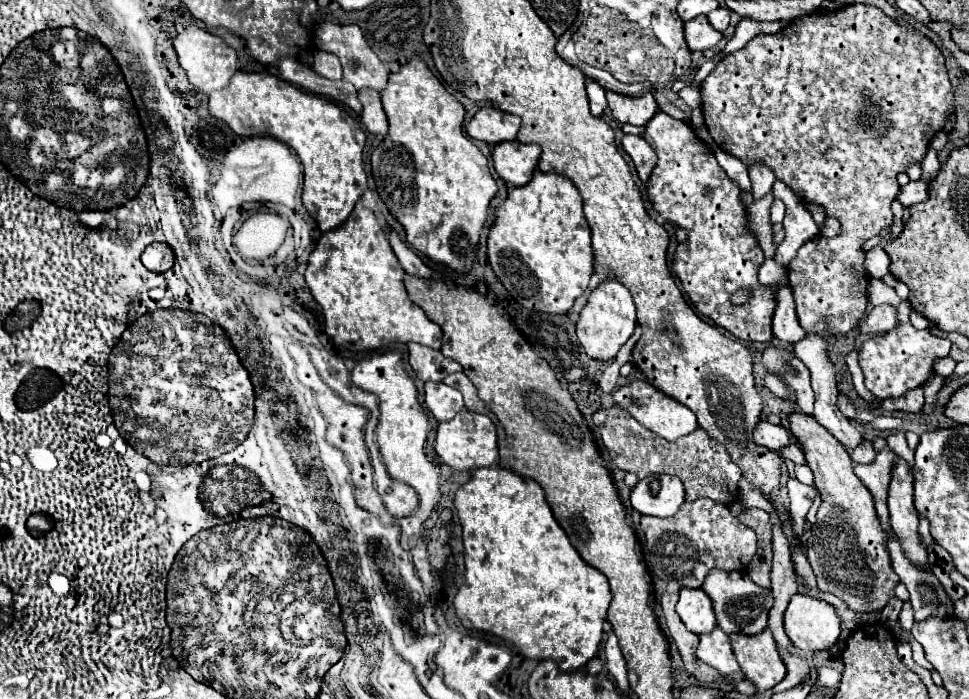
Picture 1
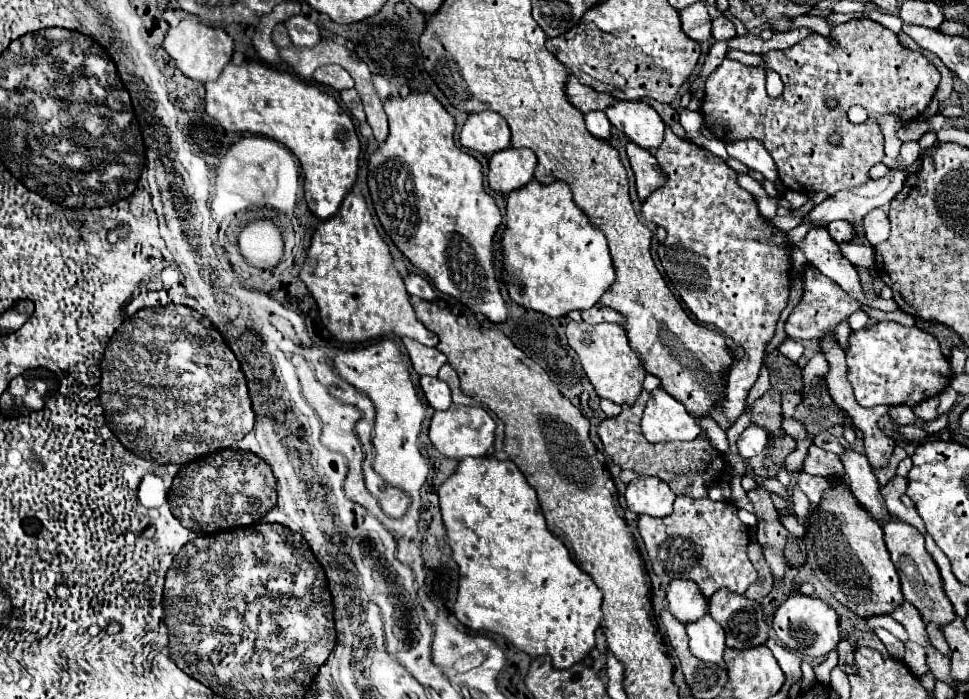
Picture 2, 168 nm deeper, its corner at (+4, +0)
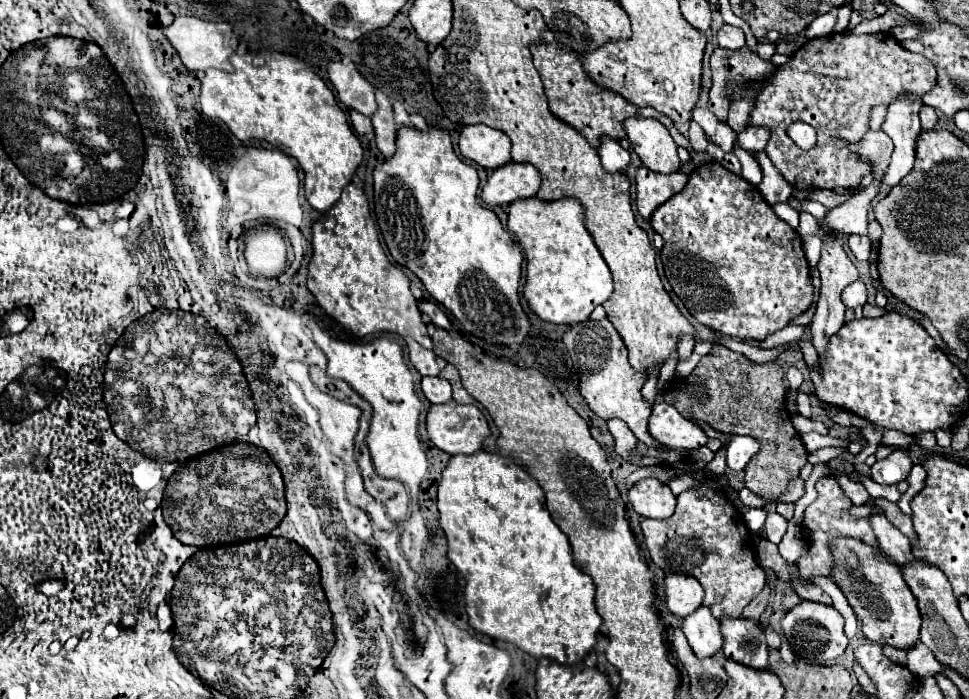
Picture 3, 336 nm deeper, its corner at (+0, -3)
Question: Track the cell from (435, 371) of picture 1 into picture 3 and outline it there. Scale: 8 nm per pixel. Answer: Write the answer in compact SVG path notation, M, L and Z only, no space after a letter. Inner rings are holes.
M406 338L406 344L410 352L410 362L422 376L438 376L438 372L446 366L447 362L443 358L436 356L432 350L422 348L416 340Z

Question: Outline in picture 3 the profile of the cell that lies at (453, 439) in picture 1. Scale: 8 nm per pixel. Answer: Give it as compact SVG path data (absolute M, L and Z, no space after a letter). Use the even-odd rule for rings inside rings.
M454 400L448 404L430 406L428 418L426 418L426 428L428 428L428 436L434 442L434 446L448 452L450 456L480 452L482 442L490 436L490 428L488 428L484 414L472 404L458 404Z

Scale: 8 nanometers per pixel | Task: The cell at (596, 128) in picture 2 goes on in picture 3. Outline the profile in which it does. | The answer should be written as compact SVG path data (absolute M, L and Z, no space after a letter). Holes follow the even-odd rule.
M600 136L598 156L602 160L602 166L608 172L626 172L626 168L630 164L630 154L620 146L618 140L614 140L610 136Z

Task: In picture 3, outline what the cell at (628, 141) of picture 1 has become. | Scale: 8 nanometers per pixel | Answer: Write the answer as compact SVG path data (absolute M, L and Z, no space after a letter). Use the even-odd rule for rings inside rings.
M646 166L638 168L636 174L636 208L644 218L650 218L652 212L684 188L688 176L682 172L660 174L652 172Z

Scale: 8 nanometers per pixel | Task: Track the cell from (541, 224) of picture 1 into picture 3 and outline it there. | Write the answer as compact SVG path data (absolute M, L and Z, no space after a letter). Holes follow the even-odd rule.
M536 196L516 200L508 210L508 228L526 256L524 298L542 320L552 324L584 322L614 292L610 268L586 230L580 200L562 198L546 202Z

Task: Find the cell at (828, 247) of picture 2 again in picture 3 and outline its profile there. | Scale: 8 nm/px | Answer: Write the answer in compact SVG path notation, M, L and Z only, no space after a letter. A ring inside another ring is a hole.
M856 280L852 282L850 286L844 288L842 292L842 300L846 304L846 308L858 308L858 306L864 306L866 304L866 286L862 280Z

